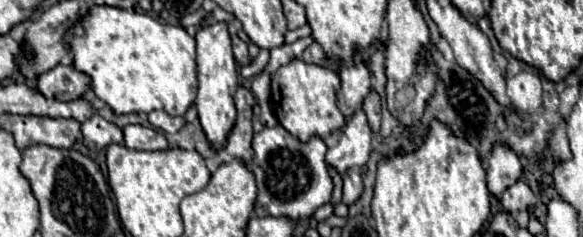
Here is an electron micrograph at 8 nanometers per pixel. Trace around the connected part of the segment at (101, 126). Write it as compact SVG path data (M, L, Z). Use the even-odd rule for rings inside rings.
M94 113L88 121L82 123L82 135L84 135L84 145L88 149L104 149L112 143L124 141L122 129L116 123L106 121L98 113Z

